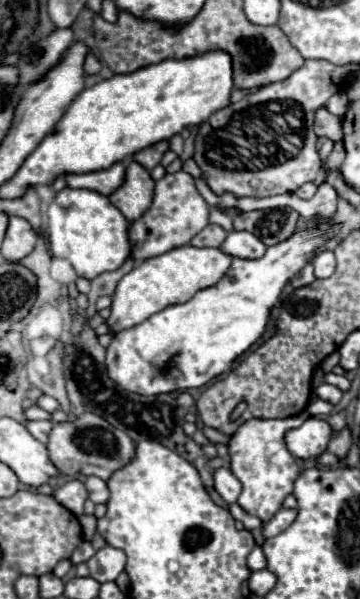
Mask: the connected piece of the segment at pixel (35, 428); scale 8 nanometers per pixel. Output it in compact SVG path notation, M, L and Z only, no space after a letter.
M27 421L27 429L35 439L39 439L41 443L47 443L47 435L53 429L53 423L51 421Z

